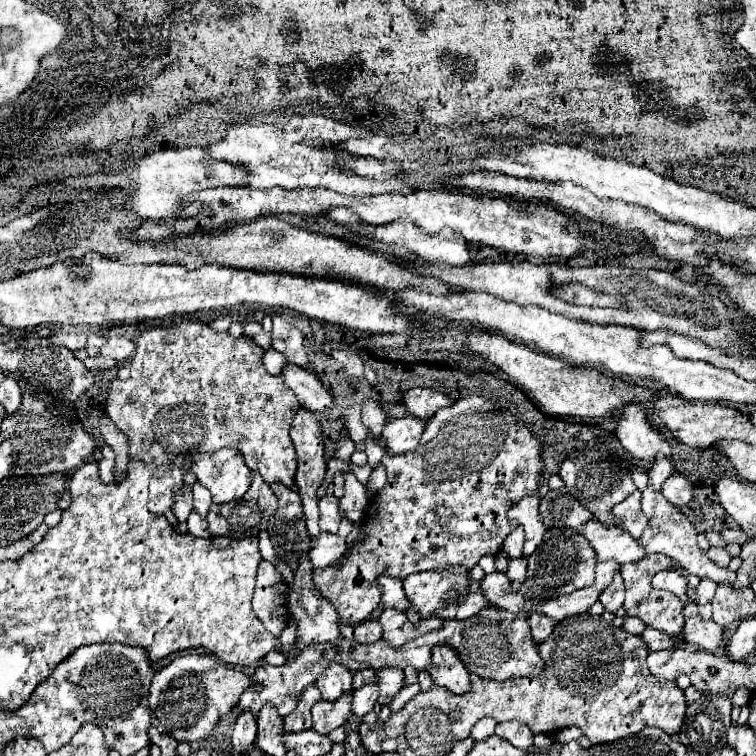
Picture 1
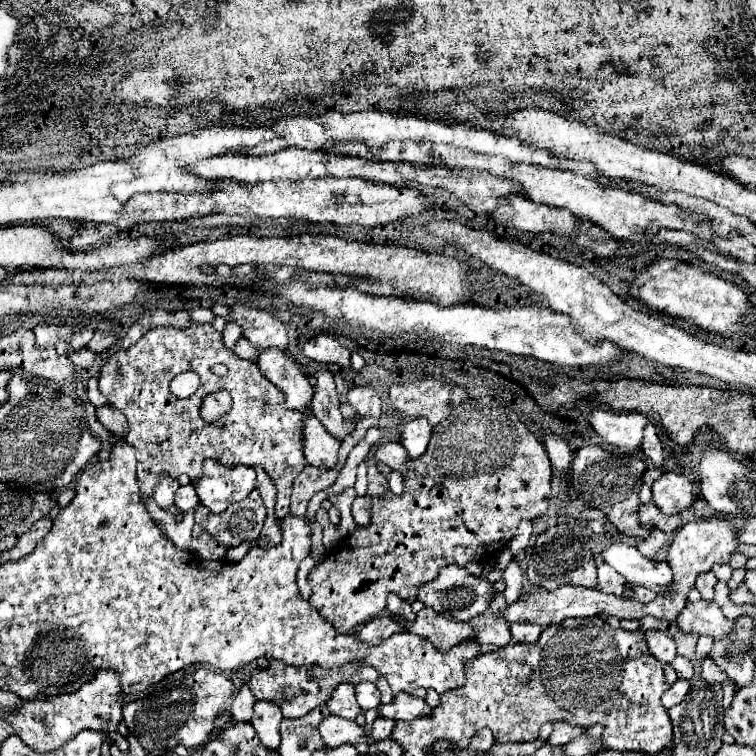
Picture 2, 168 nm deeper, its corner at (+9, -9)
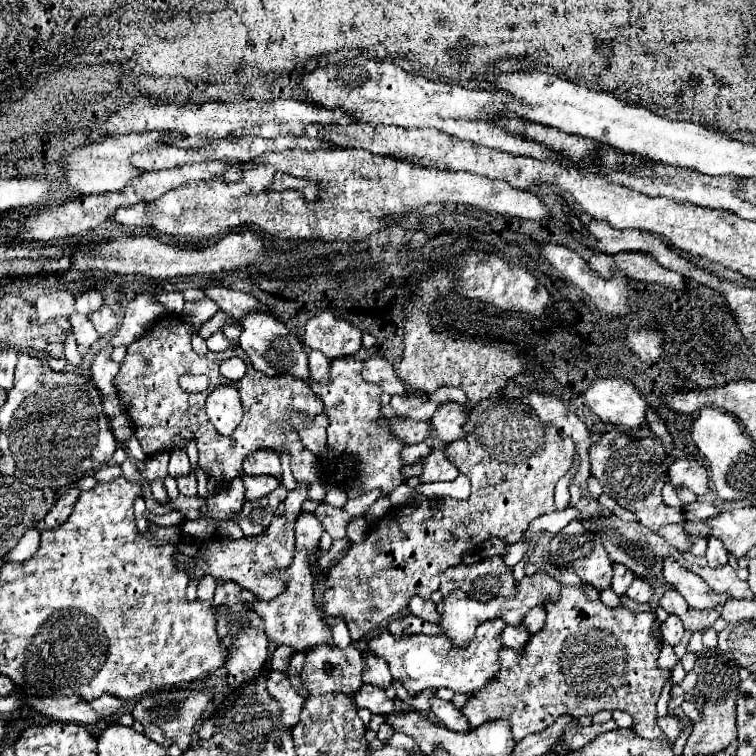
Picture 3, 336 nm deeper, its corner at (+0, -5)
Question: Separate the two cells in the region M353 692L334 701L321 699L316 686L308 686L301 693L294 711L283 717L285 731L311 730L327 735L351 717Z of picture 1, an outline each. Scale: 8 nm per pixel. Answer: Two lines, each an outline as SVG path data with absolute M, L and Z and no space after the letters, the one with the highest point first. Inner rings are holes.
M308 686L301 693L294 711L283 717L283 728L285 731L311 730L312 718L311 710L314 703L321 699L316 686Z
M353 692L342 694L334 701L318 700L311 710L311 731L327 735L343 725L351 717L352 701Z

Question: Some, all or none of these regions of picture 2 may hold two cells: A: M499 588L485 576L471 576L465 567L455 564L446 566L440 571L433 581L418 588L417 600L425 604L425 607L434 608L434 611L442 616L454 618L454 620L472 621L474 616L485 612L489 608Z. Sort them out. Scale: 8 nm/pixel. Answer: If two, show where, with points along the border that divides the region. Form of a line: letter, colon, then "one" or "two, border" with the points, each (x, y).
A: one

